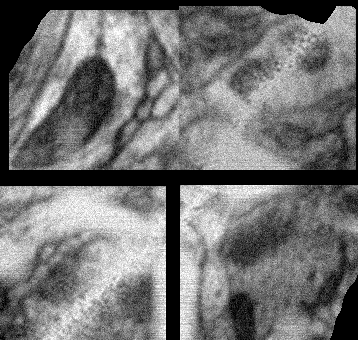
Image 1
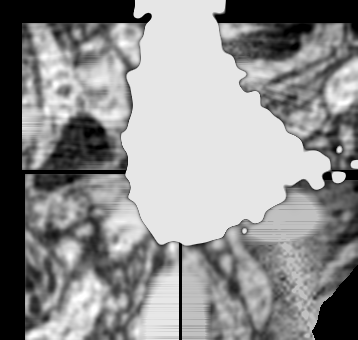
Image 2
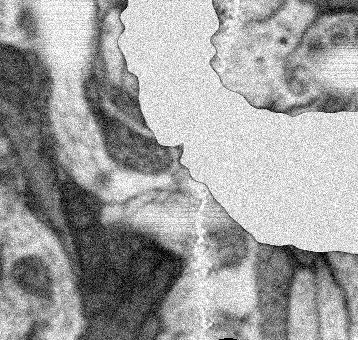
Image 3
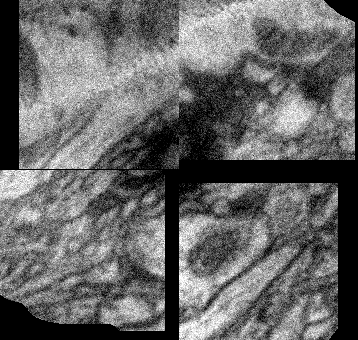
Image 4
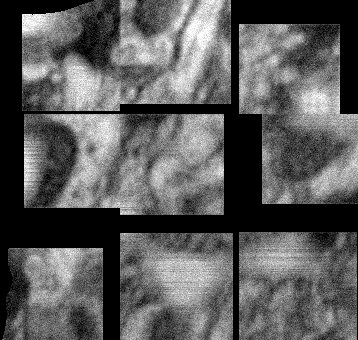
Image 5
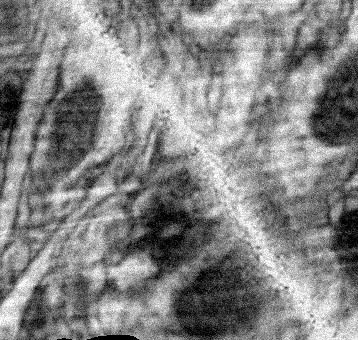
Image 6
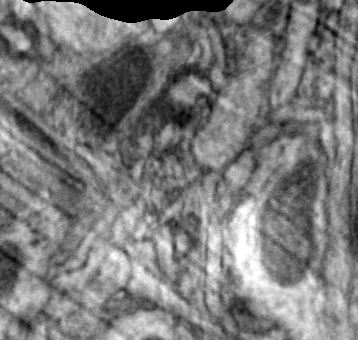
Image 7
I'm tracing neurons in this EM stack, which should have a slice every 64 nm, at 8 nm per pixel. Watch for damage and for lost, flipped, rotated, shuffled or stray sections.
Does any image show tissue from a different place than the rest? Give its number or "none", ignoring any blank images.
3

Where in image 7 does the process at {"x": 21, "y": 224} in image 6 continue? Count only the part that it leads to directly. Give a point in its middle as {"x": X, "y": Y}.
{"x": 327, "y": 145}

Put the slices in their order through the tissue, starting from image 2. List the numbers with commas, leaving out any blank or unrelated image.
2, 1, 7, 6, 5, 4

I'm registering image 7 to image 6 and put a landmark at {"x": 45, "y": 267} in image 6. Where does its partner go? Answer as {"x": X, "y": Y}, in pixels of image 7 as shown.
{"x": 280, "y": 79}

